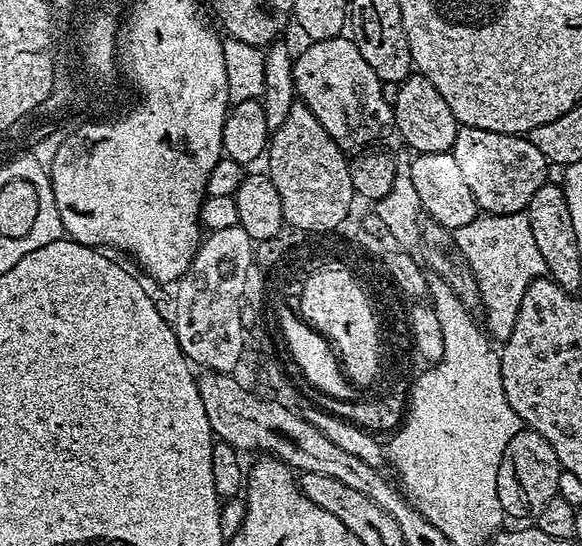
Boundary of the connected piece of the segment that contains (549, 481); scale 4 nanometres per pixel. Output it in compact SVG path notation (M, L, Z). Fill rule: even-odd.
M519 429L512 440L504 448L504 456L500 460L500 468L496 476L496 492L500 496L503 515L522 520L537 519L540 508L548 504L548 500L558 497L558 485L563 469L556 452L552 452L552 444L544 440L535 430Z

